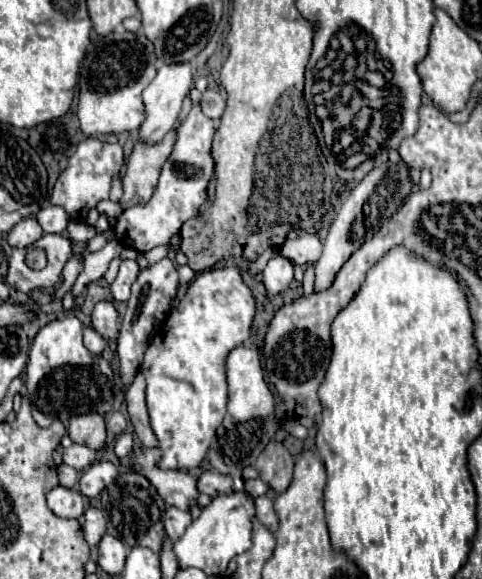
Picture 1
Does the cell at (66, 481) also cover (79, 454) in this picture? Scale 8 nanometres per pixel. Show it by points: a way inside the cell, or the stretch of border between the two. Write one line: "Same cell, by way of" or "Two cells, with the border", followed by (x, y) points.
Two cells, with the border (63, 463), (70, 465), (71, 467), (73, 467), (73, 469), (76, 469), (78, 472), (81, 473)

